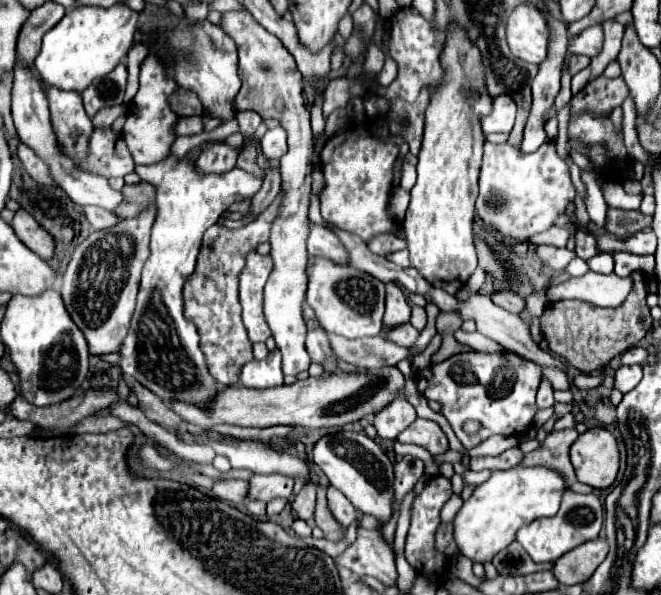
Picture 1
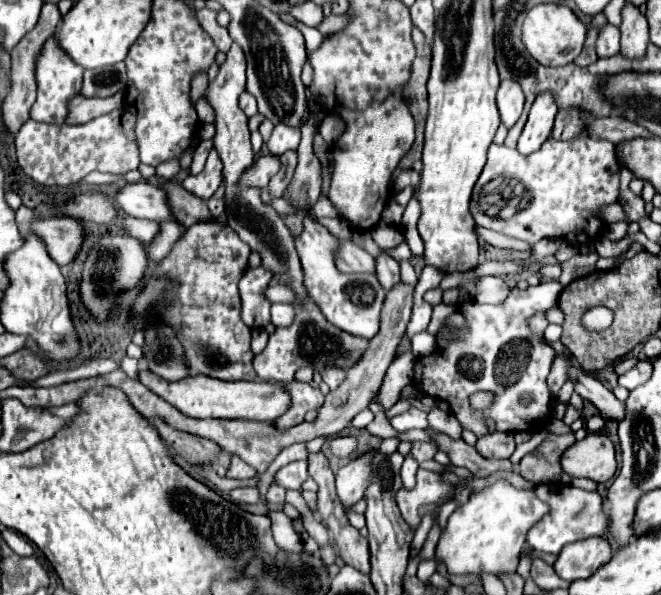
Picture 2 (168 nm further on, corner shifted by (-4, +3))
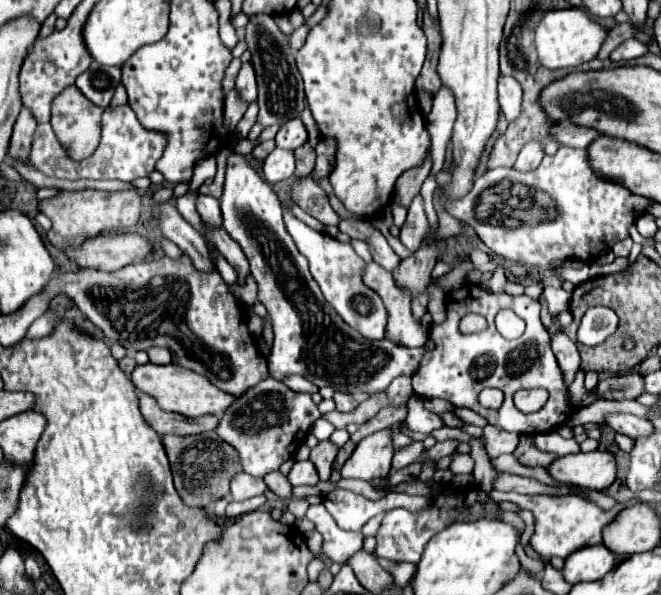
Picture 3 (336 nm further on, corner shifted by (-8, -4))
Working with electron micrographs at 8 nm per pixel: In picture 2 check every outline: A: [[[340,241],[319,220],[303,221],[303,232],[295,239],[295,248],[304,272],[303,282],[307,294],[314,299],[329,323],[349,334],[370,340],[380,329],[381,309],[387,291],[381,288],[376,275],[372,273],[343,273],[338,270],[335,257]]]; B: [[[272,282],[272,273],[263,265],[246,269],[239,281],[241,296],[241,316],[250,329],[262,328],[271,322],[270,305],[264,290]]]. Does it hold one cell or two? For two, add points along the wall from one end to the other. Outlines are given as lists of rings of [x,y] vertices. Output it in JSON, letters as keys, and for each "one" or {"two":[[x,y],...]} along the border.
{"A":"one","B":"one"}

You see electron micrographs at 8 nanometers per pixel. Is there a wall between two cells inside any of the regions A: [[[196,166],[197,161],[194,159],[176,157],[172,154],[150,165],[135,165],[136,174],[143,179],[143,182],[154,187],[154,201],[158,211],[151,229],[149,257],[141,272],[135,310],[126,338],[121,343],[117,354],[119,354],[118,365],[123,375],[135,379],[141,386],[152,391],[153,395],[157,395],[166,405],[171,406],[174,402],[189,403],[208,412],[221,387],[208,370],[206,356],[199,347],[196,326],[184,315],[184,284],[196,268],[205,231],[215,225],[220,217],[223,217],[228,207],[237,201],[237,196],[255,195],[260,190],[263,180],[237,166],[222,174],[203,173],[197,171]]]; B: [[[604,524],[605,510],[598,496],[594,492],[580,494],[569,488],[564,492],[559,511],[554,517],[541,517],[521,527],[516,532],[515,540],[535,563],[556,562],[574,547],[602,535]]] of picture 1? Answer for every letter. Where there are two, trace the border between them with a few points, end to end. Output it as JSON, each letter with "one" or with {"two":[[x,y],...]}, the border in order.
{"A":"one","B":"one"}

